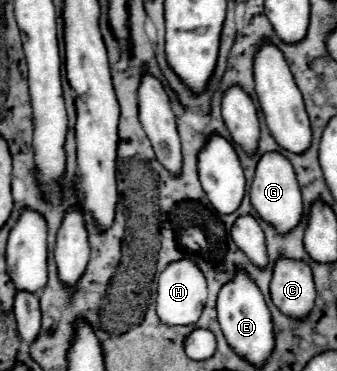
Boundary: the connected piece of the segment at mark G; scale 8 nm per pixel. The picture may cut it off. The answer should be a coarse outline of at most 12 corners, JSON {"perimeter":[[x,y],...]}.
{"perimeter":[[280,152],[262,154],[250,186],[260,218],[286,234],[302,194]]}

